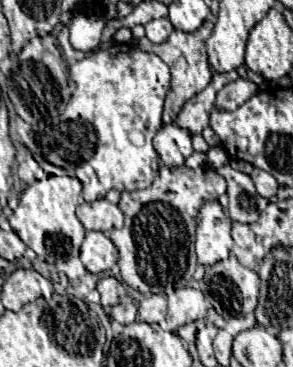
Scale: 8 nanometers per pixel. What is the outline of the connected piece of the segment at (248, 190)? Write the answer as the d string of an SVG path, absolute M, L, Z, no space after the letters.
M222 166L216 172L228 182L230 218L240 224L254 224L260 212L268 206L268 200L256 192L252 178L230 166Z

